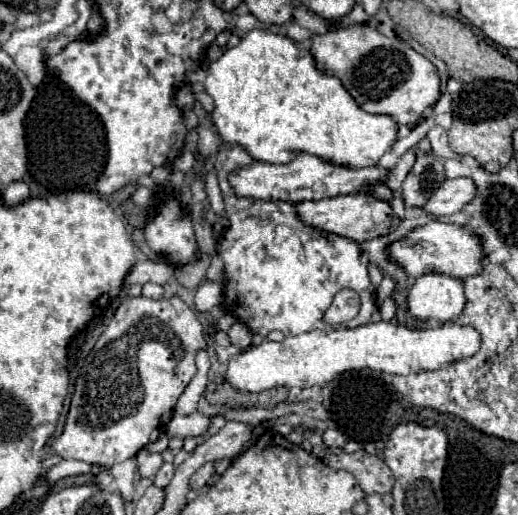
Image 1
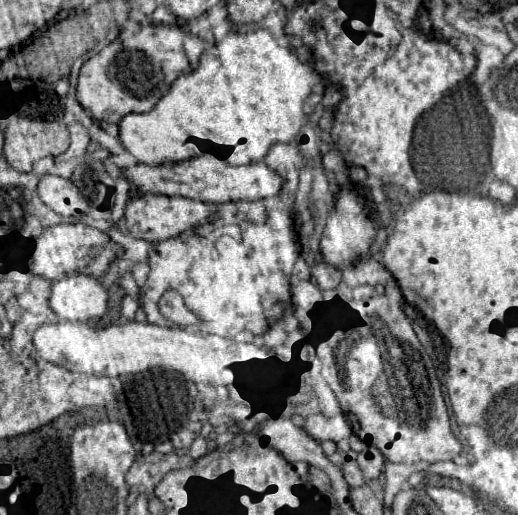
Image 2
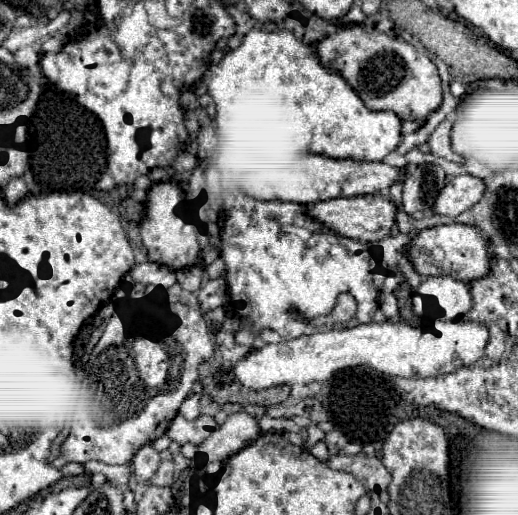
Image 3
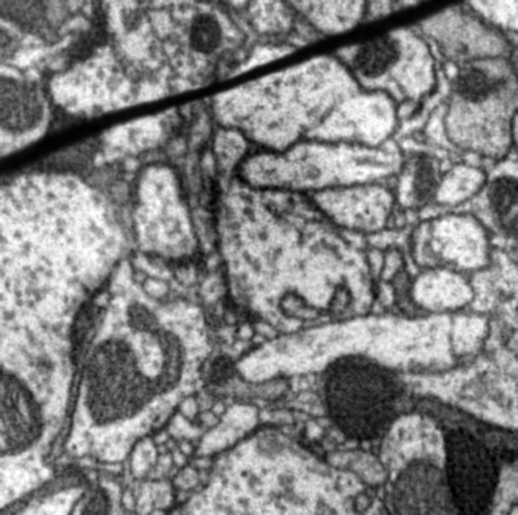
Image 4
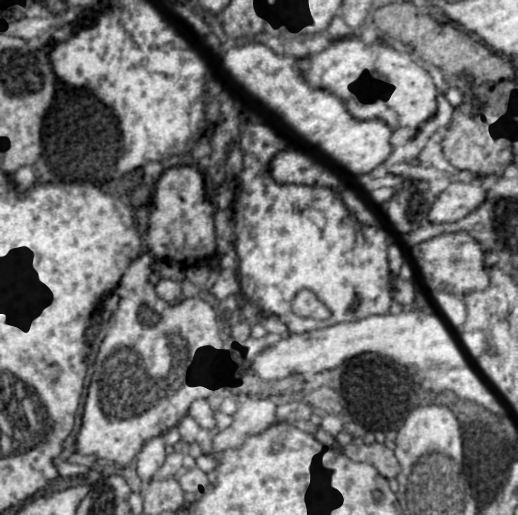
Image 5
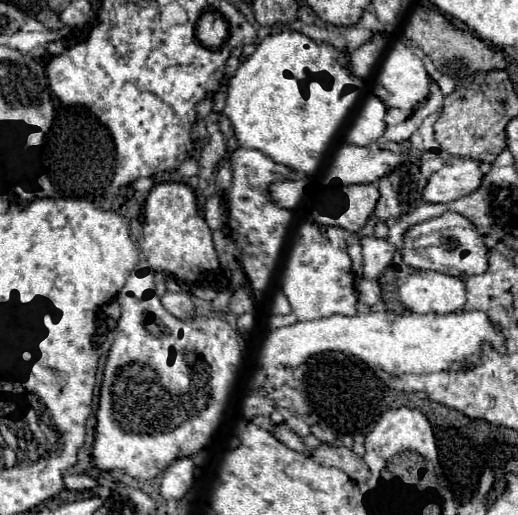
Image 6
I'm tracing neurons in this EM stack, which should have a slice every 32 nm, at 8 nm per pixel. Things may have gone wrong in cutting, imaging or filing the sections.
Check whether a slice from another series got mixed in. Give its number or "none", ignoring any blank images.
none

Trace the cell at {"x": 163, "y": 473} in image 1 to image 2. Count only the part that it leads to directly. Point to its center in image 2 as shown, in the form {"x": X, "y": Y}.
{"x": 353, "y": 477}

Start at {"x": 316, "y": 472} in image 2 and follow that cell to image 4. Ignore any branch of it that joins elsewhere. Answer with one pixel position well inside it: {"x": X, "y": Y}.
{"x": 187, "y": 479}

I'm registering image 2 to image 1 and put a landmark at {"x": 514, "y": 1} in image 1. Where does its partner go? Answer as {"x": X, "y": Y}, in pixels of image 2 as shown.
{"x": 3, "y": 1}

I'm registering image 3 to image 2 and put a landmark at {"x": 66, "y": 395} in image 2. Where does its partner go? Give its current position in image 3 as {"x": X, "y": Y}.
{"x": 451, "y": 395}

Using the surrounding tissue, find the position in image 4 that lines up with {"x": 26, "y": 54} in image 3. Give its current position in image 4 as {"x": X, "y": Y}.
{"x": 34, "y": 74}

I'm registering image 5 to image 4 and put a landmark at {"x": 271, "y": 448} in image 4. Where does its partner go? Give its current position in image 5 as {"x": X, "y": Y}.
{"x": 286, "y": 444}

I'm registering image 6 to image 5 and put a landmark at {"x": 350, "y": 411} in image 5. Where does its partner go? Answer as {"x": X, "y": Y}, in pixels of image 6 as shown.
{"x": 316, "y": 412}

